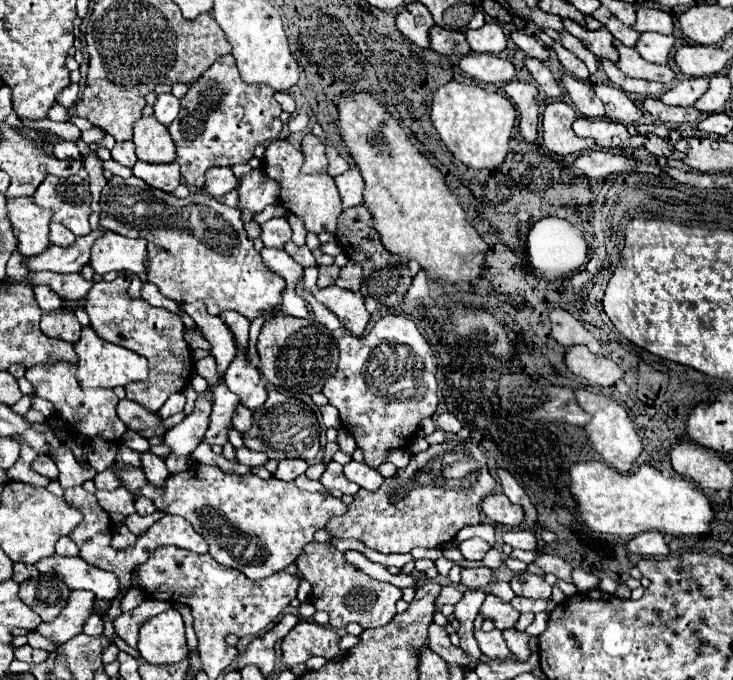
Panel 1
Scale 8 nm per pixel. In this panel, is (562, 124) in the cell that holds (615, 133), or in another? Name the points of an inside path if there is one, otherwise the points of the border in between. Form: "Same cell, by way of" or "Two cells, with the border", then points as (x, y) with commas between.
Two cells, with the border (578, 116), (577, 120), (572, 124), (574, 132), (578, 136), (581, 136), (582, 138), (592, 137), (594, 140), (596, 140), (597, 148)

